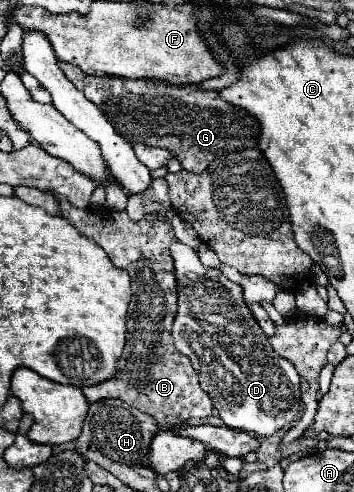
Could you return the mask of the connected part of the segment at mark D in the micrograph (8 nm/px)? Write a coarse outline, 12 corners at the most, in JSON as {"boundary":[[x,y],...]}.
{"boundary":[[170,250],[172,338],[228,428],[272,436],[300,376],[242,286]]}

